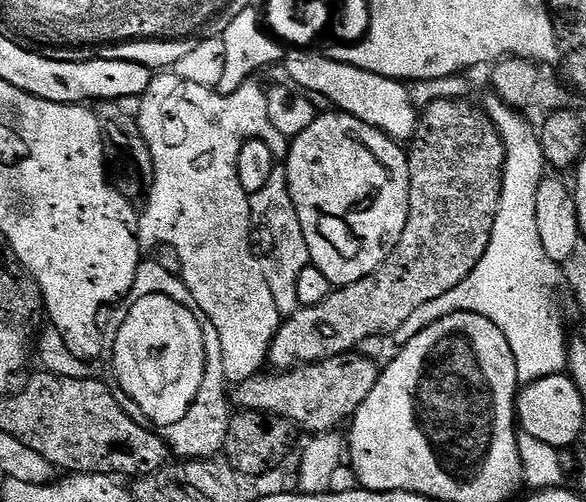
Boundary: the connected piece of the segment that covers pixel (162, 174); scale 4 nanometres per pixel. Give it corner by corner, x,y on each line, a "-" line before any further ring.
156,74
153,75
152,84
139,97
140,112
138,111
138,119
142,130
142,138
146,138
146,146
150,146
150,154
152,155
152,183
146,192
148,205
145,206
144,212
142,208
138,216
140,246
141,249
148,250
148,248
158,247
159,244
169,244
176,251
176,256
180,259
180,269
178,268
180,279
184,281
185,286
190,290
190,294
194,294
194,302
198,302
198,306
202,306
206,318
210,318
210,322
214,322
214,330
218,330
218,342
222,342
222,370
224,371
225,381
232,386
261,375
263,368
260,367
265,367
268,364
268,351
273,338
276,337
276,331
280,329
282,323
278,306
274,304
274,294
270,294
270,282
266,282
264,264
252,253
252,224
254,228
252,201
250,193
242,190
242,182
238,180
238,154
242,150
244,141
249,139
250,134
255,133
252,131
255,130
256,124
252,120
263,121
268,114
268,97
265,89
260,89
254,83
247,82
236,93
226,96
223,91
185,81
175,74

